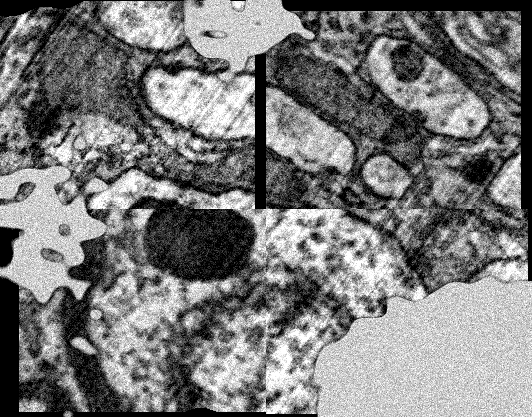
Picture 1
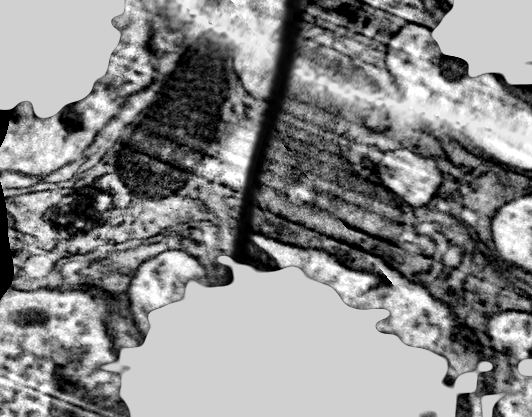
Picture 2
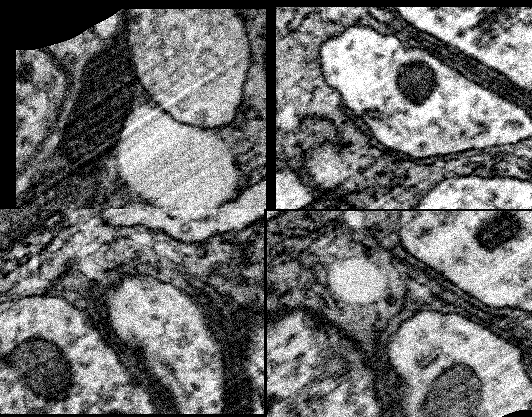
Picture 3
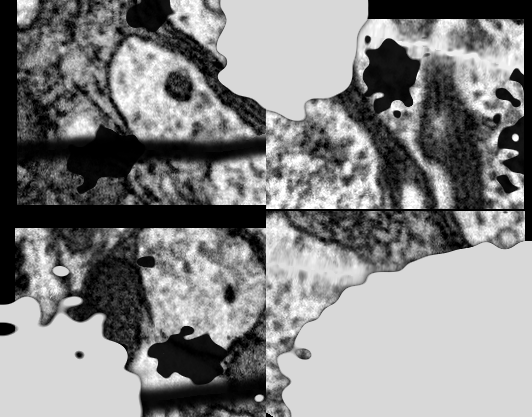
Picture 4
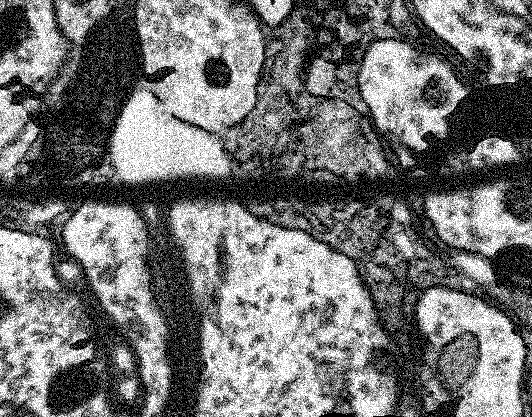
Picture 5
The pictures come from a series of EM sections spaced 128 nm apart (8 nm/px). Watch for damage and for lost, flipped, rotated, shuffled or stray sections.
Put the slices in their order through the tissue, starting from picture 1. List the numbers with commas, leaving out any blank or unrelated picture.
1, 2, 4, 5, 3

